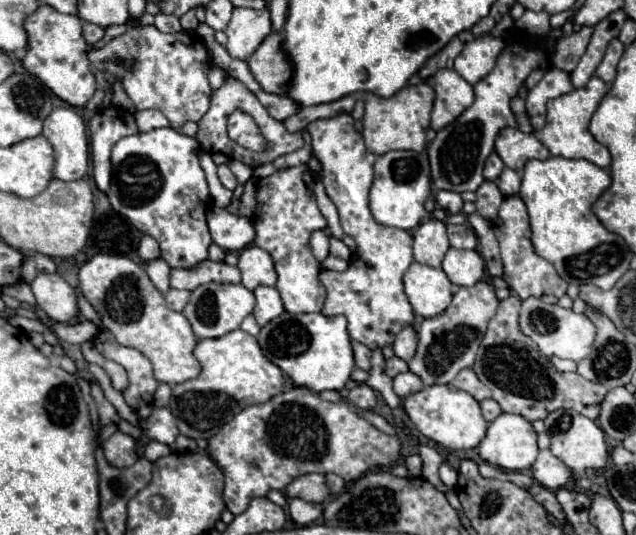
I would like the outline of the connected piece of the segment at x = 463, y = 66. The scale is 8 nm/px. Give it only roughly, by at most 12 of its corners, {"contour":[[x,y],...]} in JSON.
{"contour":[[493,35],[465,43],[455,71],[475,85],[493,71],[503,39]]}

